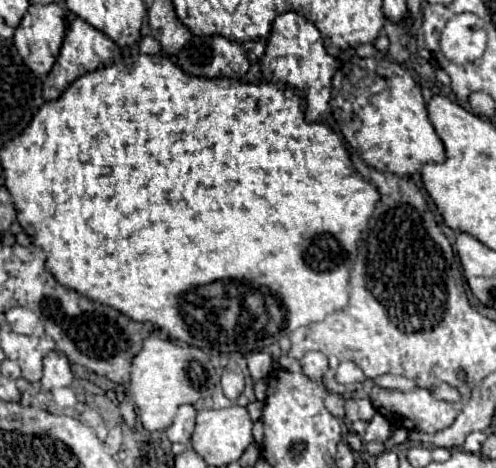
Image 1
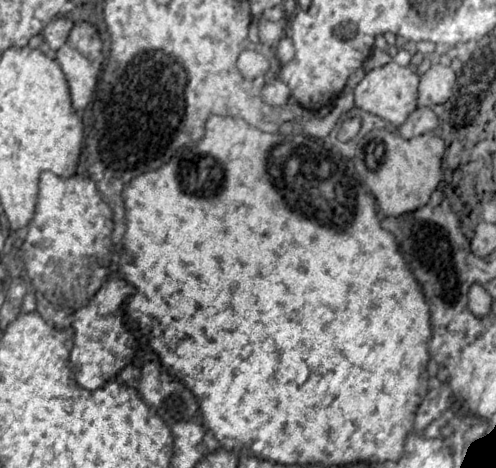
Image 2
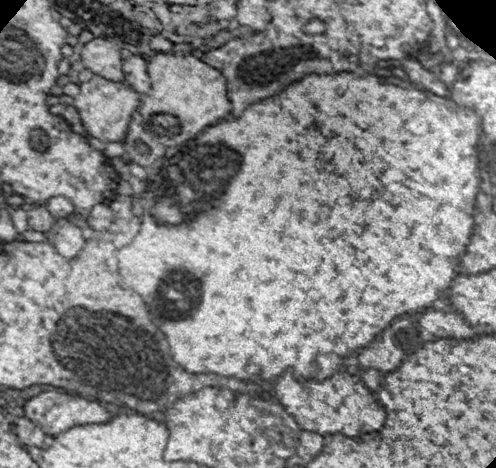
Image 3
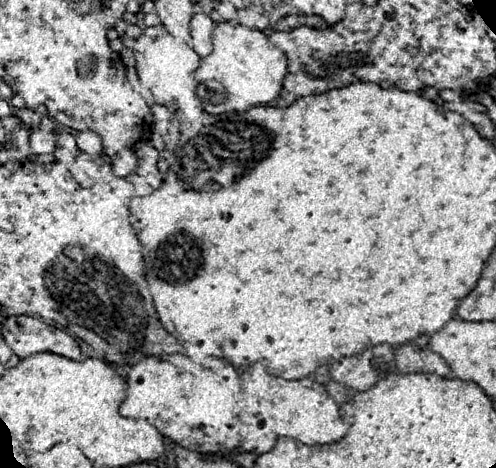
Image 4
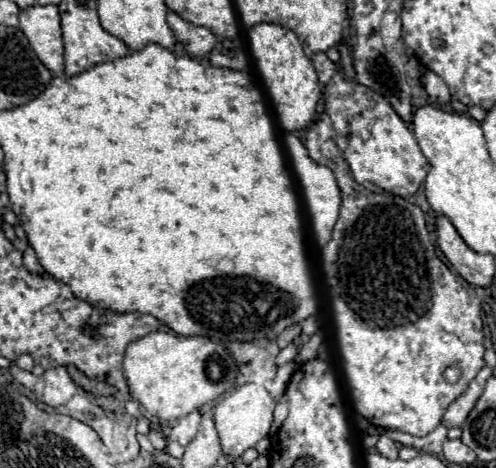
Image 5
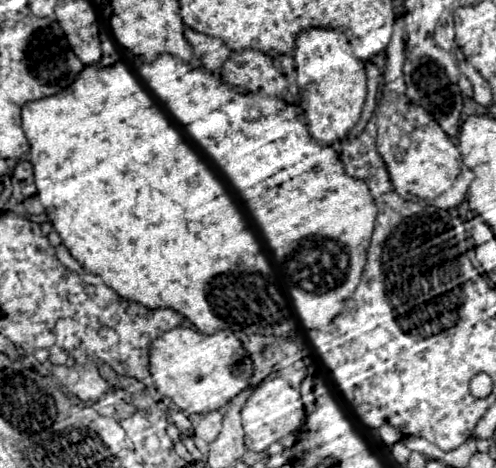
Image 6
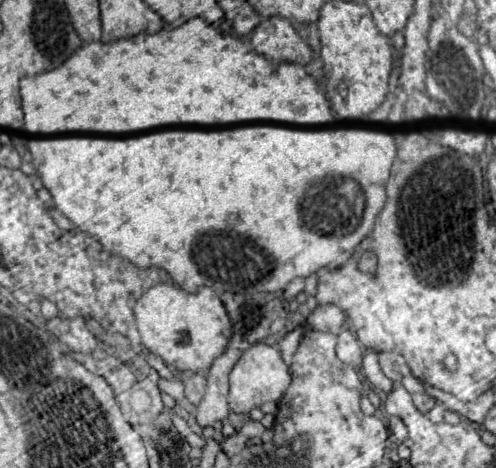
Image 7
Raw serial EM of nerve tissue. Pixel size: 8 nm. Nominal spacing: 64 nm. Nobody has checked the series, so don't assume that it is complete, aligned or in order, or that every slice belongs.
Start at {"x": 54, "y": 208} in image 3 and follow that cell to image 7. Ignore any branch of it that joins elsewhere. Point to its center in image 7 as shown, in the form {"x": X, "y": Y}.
{"x": 349, "y": 350}

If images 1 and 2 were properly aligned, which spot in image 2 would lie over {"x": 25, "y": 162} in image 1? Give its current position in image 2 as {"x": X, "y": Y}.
{"x": 381, "y": 427}

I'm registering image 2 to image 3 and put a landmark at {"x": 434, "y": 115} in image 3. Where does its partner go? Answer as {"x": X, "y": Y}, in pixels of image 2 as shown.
{"x": 396, "y": 422}

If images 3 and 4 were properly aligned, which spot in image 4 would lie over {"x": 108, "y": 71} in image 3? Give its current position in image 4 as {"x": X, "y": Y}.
{"x": 173, "y": 23}

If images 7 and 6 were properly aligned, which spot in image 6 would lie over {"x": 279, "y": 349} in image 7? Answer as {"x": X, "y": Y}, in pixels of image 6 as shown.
{"x": 296, "y": 382}

